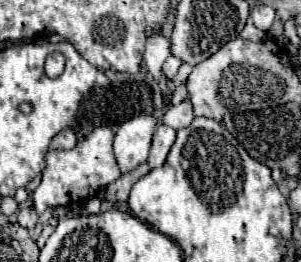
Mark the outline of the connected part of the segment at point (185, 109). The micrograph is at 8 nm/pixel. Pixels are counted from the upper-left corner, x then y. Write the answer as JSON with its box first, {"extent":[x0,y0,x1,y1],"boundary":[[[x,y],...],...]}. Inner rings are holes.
{"extent":[164,101,194,129],"boundary":[[[182,101],[180,105],[172,105],[164,115],[164,125],[172,129],[184,129],[194,121],[194,111],[188,101]]]}

